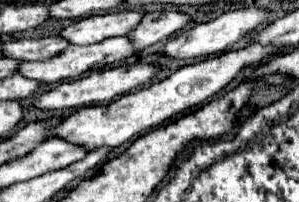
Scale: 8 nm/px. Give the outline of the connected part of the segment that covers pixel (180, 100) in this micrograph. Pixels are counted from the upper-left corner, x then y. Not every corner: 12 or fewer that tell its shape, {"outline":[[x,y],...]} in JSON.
{"outline":[[278,48],[182,66],[48,132],[86,152],[118,148],[198,106]]}

